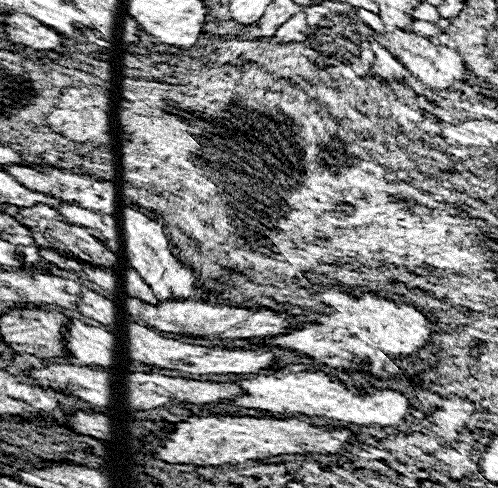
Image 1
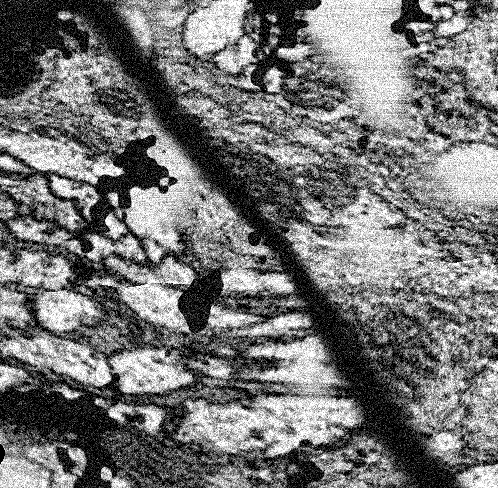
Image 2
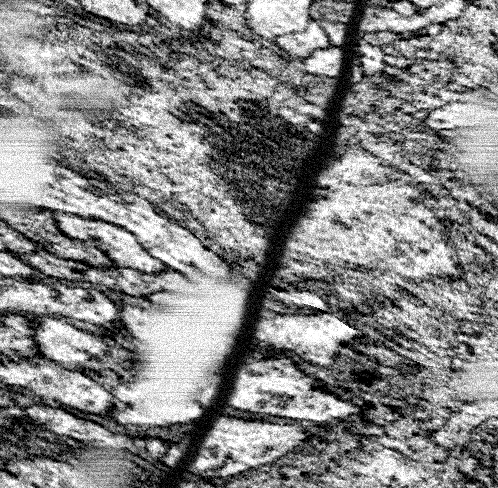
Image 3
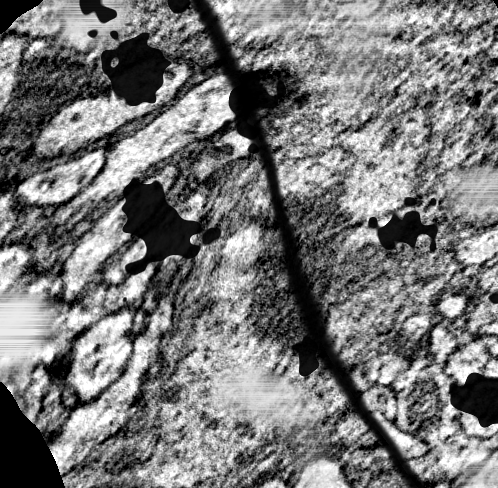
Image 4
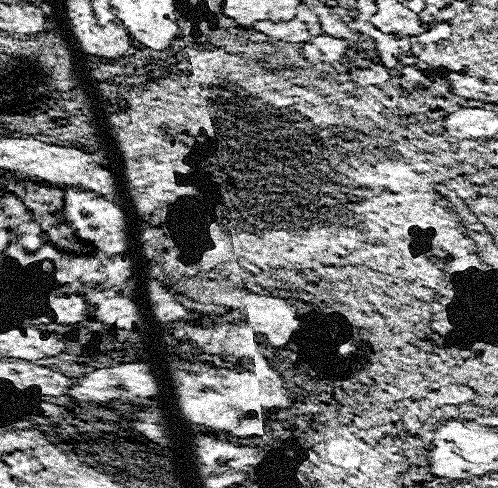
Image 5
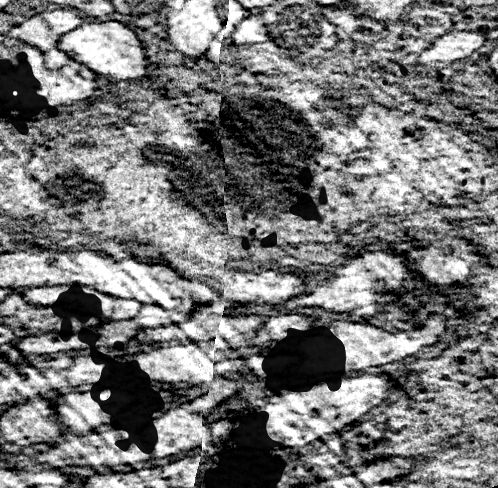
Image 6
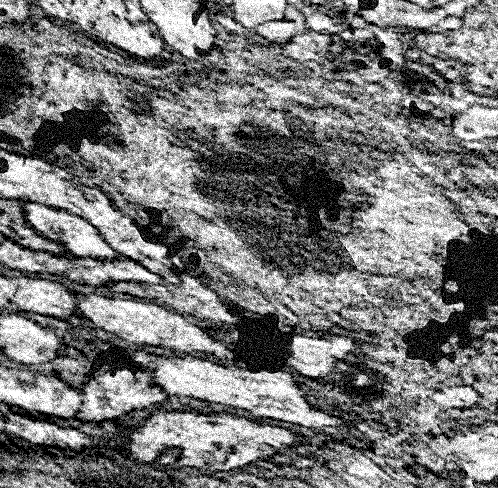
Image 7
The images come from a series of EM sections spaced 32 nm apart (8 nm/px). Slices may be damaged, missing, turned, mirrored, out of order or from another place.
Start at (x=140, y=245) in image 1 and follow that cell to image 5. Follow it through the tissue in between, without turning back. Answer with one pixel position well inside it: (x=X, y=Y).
(x=59, y=165)

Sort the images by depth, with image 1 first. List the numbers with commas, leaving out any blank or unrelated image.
1, 6, 2, 3, 7, 5, 4

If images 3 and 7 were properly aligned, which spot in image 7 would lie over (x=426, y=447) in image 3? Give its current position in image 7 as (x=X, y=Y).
(x=407, y=470)

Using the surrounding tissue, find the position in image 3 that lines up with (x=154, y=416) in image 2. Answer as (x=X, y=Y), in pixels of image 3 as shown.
(x=158, y=448)

